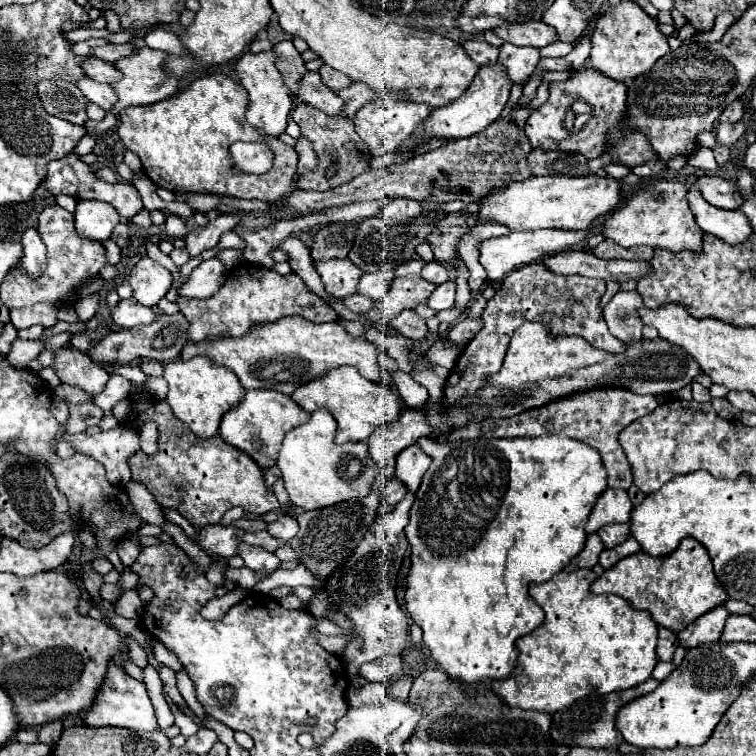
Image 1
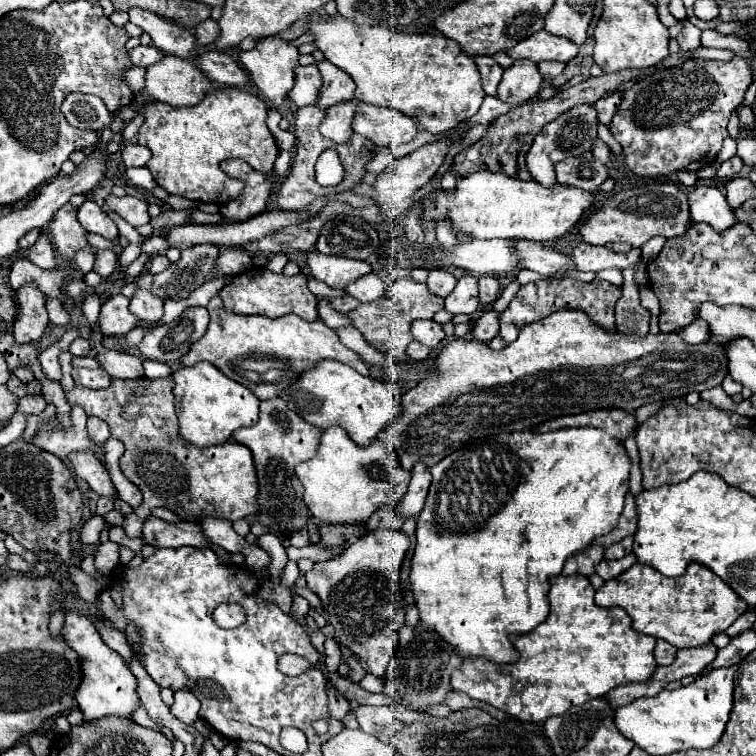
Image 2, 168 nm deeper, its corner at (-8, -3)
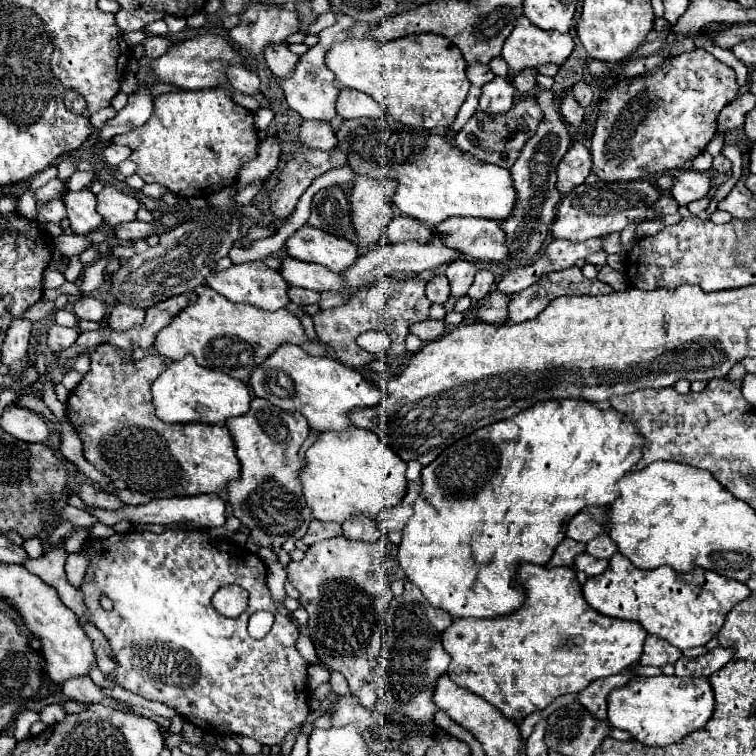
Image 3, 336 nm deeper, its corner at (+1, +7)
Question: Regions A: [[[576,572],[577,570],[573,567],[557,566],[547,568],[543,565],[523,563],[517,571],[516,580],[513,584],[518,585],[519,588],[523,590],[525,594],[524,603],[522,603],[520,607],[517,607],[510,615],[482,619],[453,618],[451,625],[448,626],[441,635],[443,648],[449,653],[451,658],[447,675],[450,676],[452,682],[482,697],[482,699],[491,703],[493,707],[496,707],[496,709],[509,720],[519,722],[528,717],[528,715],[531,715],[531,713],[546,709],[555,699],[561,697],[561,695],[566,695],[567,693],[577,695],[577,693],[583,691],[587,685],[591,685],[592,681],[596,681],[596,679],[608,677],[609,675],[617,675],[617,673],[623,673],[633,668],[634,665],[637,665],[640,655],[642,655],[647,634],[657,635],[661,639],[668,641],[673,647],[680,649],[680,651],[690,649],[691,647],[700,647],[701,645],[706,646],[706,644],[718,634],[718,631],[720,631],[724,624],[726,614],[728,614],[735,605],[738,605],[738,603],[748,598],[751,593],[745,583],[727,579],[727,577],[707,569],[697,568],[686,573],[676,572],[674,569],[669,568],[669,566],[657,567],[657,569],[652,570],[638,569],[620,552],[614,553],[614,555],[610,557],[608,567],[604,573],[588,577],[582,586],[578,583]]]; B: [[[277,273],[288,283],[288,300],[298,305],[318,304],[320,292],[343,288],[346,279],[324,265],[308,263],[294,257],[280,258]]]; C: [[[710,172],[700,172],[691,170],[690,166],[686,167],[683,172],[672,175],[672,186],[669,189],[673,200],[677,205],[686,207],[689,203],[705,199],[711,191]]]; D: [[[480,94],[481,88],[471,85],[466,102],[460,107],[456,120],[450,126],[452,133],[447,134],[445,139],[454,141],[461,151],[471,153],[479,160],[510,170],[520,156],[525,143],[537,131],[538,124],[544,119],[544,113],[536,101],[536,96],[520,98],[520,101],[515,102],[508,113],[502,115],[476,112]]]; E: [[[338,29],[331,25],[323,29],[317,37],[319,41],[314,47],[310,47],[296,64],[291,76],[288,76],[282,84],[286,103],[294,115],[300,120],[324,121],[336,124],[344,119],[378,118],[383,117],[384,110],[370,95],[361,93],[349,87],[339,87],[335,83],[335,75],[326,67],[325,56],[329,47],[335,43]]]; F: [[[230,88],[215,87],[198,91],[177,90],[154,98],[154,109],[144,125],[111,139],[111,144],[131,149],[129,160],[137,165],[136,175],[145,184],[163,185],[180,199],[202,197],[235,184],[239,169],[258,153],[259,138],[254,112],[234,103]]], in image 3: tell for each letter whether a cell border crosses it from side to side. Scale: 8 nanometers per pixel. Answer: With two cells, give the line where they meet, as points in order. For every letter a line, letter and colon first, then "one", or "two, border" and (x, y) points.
A: two, border (581, 586), (583, 598), (594, 609), (608, 616), (634, 621), (646, 634)
B: two, border (289, 286), (299, 286), (319, 292)
C: one
D: two, border (475, 111), (453, 135), (454, 140)
E: two, border (339, 87), (335, 97), (334, 108), (340, 119)
F: one

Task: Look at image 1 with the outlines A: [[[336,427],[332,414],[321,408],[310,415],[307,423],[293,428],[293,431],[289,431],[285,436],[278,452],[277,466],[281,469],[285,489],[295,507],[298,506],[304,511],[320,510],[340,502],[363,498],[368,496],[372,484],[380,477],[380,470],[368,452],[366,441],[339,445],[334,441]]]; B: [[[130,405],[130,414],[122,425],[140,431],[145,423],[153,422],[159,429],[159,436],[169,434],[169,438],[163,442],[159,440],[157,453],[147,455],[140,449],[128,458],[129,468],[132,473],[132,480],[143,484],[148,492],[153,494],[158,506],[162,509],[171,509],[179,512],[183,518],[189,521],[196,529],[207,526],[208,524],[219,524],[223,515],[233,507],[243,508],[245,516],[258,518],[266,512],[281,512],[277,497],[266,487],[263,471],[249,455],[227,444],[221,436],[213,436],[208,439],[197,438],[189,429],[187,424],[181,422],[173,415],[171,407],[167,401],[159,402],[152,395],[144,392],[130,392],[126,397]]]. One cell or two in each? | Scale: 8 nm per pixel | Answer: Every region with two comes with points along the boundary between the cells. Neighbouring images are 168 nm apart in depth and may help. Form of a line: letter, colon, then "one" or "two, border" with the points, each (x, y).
A: one
B: one

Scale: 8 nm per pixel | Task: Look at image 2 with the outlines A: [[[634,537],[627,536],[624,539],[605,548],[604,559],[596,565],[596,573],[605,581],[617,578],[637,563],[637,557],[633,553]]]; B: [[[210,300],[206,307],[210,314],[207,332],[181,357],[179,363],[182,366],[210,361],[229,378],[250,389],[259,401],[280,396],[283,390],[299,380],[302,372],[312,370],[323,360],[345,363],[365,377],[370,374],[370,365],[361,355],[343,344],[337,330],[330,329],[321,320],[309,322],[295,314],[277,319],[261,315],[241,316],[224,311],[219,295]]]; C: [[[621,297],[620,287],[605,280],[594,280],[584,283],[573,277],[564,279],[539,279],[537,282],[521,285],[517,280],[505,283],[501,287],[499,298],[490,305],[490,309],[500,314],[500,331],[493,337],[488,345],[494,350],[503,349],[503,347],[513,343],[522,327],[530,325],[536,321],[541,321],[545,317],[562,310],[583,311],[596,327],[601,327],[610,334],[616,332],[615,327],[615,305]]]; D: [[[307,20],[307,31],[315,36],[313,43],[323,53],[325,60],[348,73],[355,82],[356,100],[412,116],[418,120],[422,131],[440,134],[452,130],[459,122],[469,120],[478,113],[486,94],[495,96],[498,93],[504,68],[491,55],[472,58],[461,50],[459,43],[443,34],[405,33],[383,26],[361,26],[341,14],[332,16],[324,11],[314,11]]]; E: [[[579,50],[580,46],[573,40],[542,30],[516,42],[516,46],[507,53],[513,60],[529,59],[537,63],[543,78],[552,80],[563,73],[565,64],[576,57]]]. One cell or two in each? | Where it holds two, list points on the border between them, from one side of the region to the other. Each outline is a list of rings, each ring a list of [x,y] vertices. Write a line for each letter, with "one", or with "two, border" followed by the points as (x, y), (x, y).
A: two, border (632, 552), (619, 558), (604, 559)
B: one
C: two, border (521, 285), (508, 304), (499, 313)
D: two, border (474, 58), (473, 60), (485, 94)
E: two, border (565, 63), (560, 60), (547, 59), (542, 60), (538, 64)

